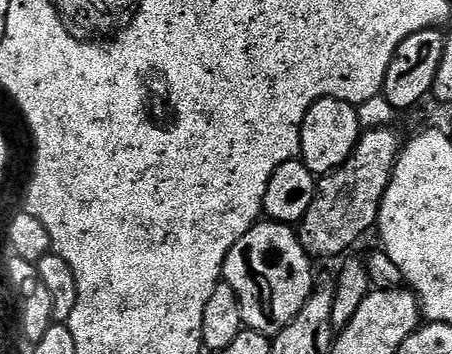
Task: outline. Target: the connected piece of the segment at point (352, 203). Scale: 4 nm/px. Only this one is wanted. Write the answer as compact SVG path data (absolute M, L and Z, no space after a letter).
M393 127L372 128L363 131L362 135L358 137L358 144L354 147L354 153L346 159L341 168L336 169L335 172L327 172L318 180L318 193L314 196L312 206L308 206L308 214L304 214L304 218L296 228L298 241L302 243L304 250L311 258L342 255L345 257L347 255L345 252L369 228L371 230L377 225L381 200L384 198L385 191L388 190L394 167L397 164L398 154L404 145L403 137L398 137L394 131Z

